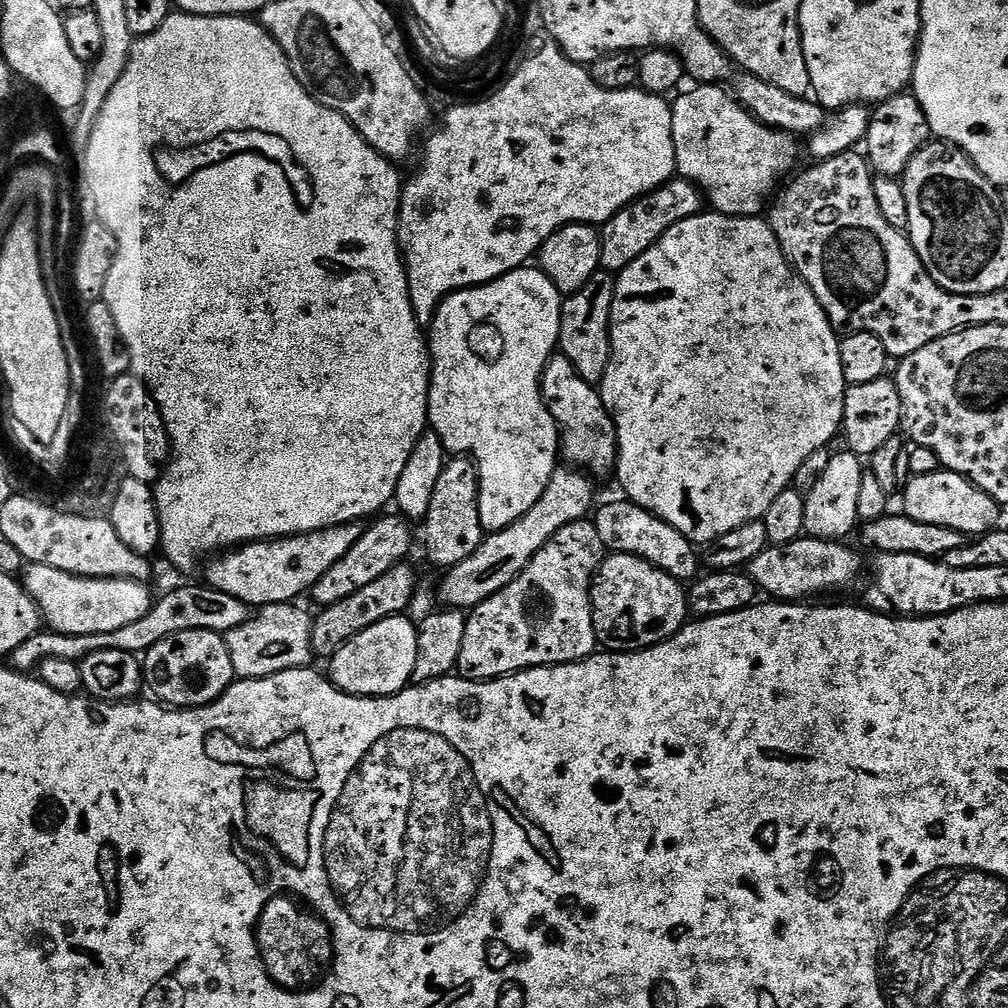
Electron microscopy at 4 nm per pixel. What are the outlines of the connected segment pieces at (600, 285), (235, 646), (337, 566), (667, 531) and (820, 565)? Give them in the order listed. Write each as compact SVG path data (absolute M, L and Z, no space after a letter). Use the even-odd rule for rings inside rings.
M597 270L577 292L571 293L560 306L559 351L574 366L576 373L587 384L598 386L606 374L610 359L608 323L612 313L612 295L616 285L613 277L603 270Z
M295 603L267 604L255 614L249 615L248 621L242 626L231 628L226 633L226 641L230 652L230 662L234 666L237 677L245 680L257 680L270 674L278 674L287 668L306 668L313 663L312 622L313 617L307 616Z
M381 515L373 519L369 523L373 524L361 531L358 542L354 542L354 546L350 546L350 550L346 550L346 554L342 554L342 558L338 558L338 562L334 562L334 566L330 566L330 570L326 570L322 578L318 578L318 582L310 590L310 597L312 596L316 606L342 602L342 598L348 598L350 594L362 590L362 586L368 586L370 582L374 582L374 578L380 578L386 570L390 570L407 557L404 555L412 548L413 525L404 516L393 515Z
M619 499L613 504L604 504L601 508L599 505L594 512L598 538L602 538L605 549L612 554L637 556L650 562L655 568L662 569L678 581L691 581L698 572L696 569L697 549L692 541L686 539L678 530L674 530L674 526L670 526L665 520L659 520L653 512L639 508L637 504L627 499Z
M801 538L799 540L795 540L794 542L790 542L789 544L773 544L767 548L764 548L760 553L758 553L753 560L751 560L746 566L746 571L749 576L751 576L753 582L755 582L757 589L761 593L769 592L769 597L775 598L780 602L800 602L805 598L804 596L816 596L819 592L828 592L831 588L844 588L848 583L851 582L852 579L856 576L856 556L851 552L848 548L843 548L843 543L834 541L834 540L813 540L811 538Z

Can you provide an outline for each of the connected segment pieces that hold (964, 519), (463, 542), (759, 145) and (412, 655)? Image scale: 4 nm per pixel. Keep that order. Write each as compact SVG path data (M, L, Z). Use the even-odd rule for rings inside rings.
M947 470L931 472L925 476L913 476L904 488L903 515L918 522L930 522L930 526L942 526L950 530L963 532L969 538L983 536L985 532L995 529L998 505L990 494L978 490L964 476Z
M452 458L445 463L434 486L433 497L430 498L429 510L425 514L424 552L432 564L437 564L440 570L453 568L462 558L470 558L474 550L486 535L480 515L478 514L478 494L480 493L480 477L478 468L471 459Z
M697 85L693 89L684 93L682 96L677 95L673 101L671 128L674 134L675 142L675 162L677 175L681 179L689 180L692 184L700 189L701 193L705 196L707 203L715 210L726 216L756 216L763 206L765 209L766 204L763 204L766 196L771 192L775 186L780 174L784 173L792 164L790 158L792 154L793 141L783 132L766 127L759 120L753 118L749 112L741 107L738 100L734 99L729 93L728 95L722 90L721 85Z
M407 615L391 616L366 630L362 630L354 638L350 638L332 653L330 663L326 669L327 675L333 684L351 696L392 696L396 692L409 687L412 680L412 670L417 654L417 638L415 623L408 621Z

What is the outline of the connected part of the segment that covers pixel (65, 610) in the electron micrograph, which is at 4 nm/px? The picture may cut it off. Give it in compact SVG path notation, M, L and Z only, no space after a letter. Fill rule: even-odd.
M28 564L25 567L22 587L36 605L43 623L51 631L62 634L108 634L110 630L118 630L130 622L138 622L150 611L154 596L148 593L148 584L139 580L115 580L114 578L98 578L97 576L75 576L66 570L58 570L54 566Z

